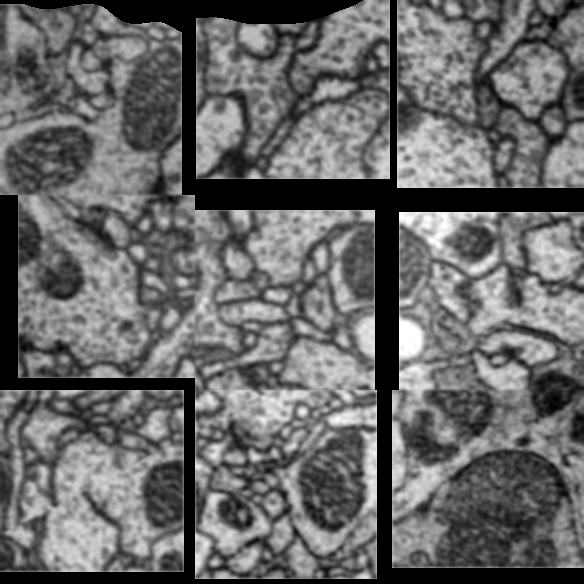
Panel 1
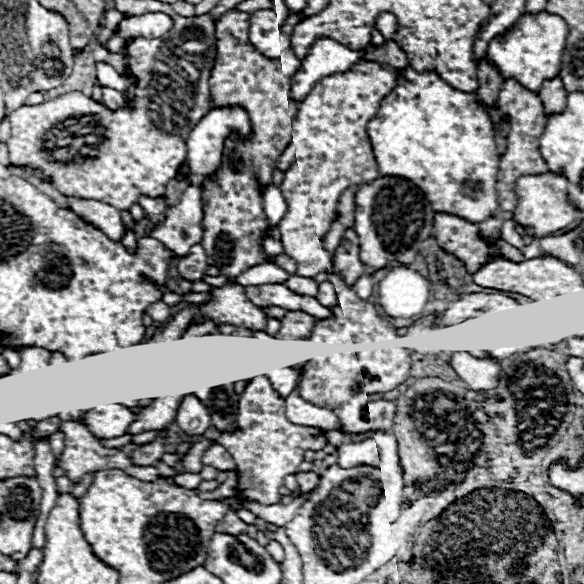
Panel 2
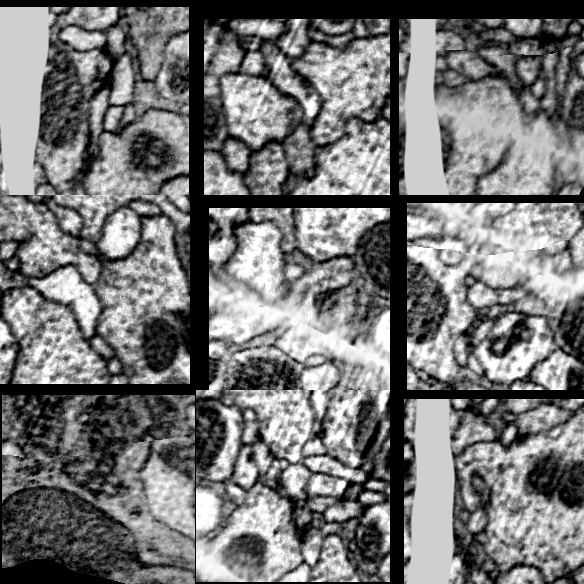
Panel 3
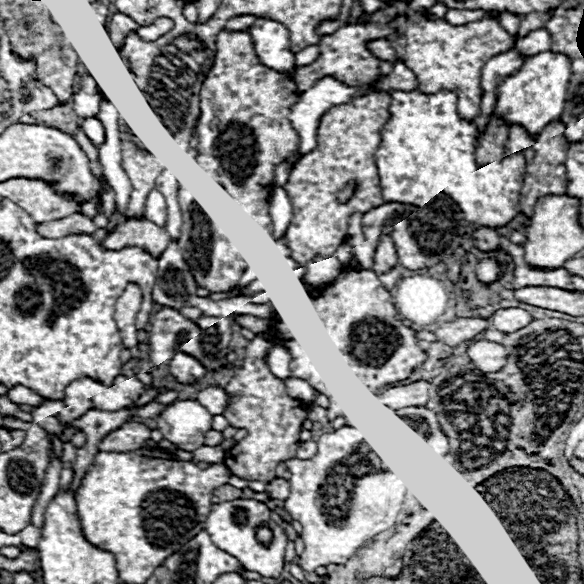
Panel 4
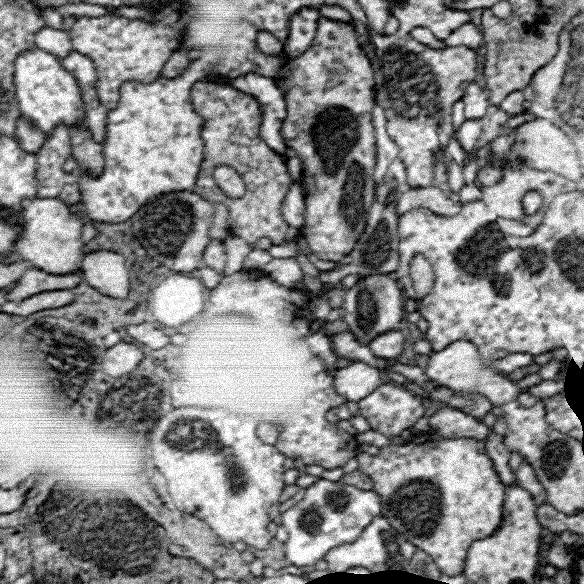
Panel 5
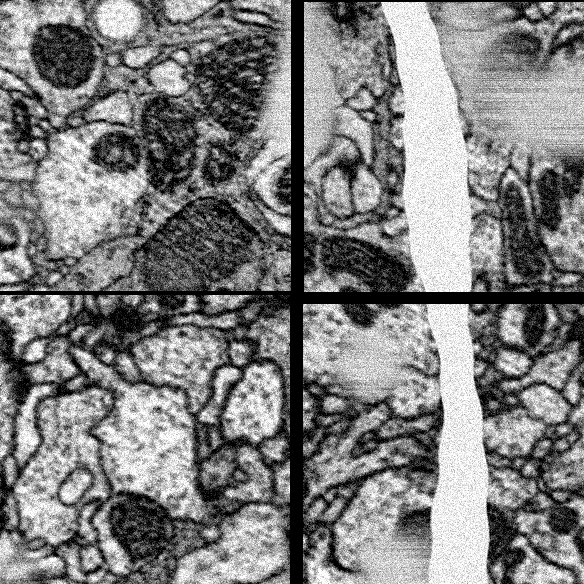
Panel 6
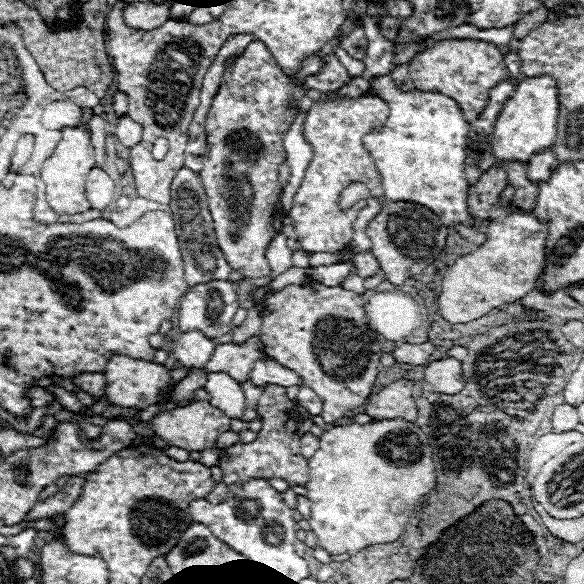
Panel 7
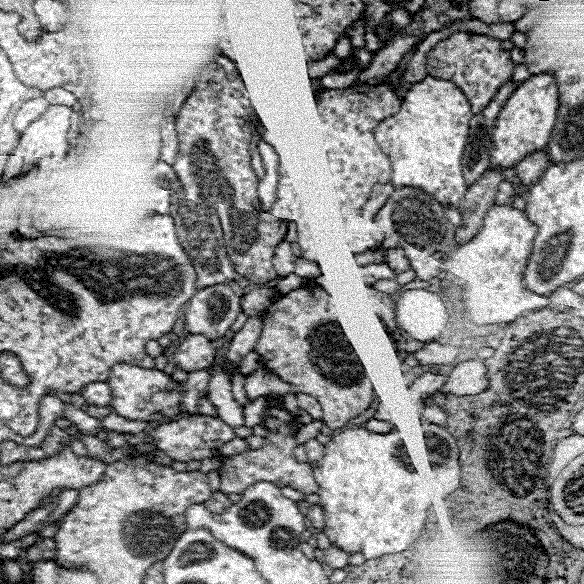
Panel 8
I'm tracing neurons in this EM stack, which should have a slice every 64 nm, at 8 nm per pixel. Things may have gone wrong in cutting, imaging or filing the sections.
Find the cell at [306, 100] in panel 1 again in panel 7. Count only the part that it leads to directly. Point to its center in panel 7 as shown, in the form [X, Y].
[299, 152]

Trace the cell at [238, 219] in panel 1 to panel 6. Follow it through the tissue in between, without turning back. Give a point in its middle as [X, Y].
[11, 512]

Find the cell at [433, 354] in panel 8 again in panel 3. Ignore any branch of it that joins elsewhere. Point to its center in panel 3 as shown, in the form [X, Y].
[303, 342]

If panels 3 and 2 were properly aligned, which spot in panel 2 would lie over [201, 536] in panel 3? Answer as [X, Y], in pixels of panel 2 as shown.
[396, 319]

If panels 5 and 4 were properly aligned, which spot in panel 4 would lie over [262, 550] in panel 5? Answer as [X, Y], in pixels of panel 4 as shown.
[311, 569]

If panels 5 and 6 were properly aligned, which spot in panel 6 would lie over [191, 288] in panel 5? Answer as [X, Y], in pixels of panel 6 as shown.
[104, 6]

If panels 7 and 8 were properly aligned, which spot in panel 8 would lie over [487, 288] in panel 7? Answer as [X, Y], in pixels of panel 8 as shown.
[485, 280]

